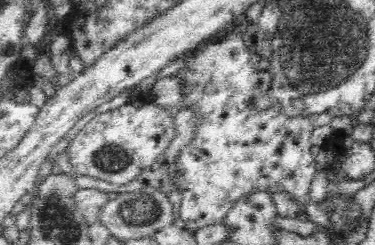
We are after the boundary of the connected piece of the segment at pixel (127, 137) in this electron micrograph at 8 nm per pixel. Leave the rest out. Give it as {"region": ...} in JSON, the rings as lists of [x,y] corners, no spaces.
{"region":[[[148,97],[133,99],[117,109],[95,115],[73,136],[67,154],[75,174],[124,186],[163,156],[175,134],[176,124],[171,112]]]}

